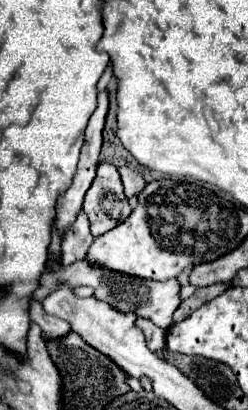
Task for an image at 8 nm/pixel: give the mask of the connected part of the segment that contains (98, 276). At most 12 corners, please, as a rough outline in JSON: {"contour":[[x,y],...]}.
{"contour":[[87,259],[43,273],[33,300],[61,282],[167,329],[181,303],[177,279],[133,279]]}

